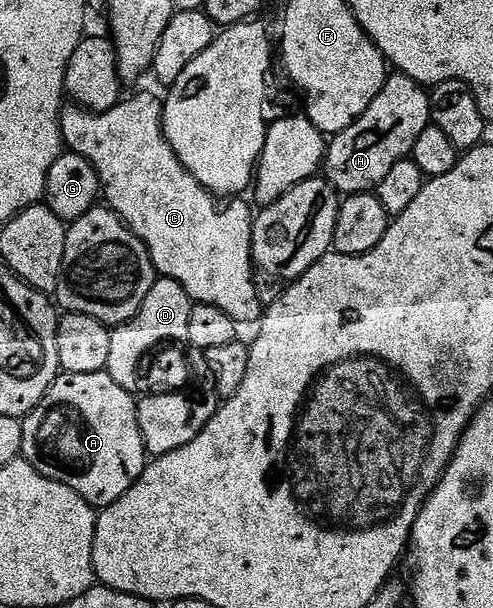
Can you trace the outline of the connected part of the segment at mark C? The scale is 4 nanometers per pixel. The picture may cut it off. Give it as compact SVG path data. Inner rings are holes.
M137 94L134 98L126 97L118 102L115 108L111 108L102 114L95 114L92 110L82 110L76 104L69 104L61 111L61 140L62 143L72 153L83 156L83 160L87 160L95 168L95 172L101 181L101 194L107 203L108 209L112 210L126 226L129 227L131 233L138 238L140 242L147 248L149 259L153 262L153 269L162 278L170 278L179 283L187 292L187 296L192 298L194 303L202 302L203 304L211 304L215 308L223 308L223 312L227 312L227 316L231 316L234 322L244 324L244 322L256 323L263 314L263 302L261 306L261 298L257 295L257 286L253 283L253 274L255 275L255 267L253 264L253 219L254 211L249 211L249 206L245 200L218 200L208 190L202 188L199 180L195 180L195 176L191 176L191 172L187 172L187 168L183 168L183 164L179 160L179 156L175 156L175 152L171 148L171 144L165 135L165 129L161 123L161 107L163 105L160 97L156 98L153 94Z

